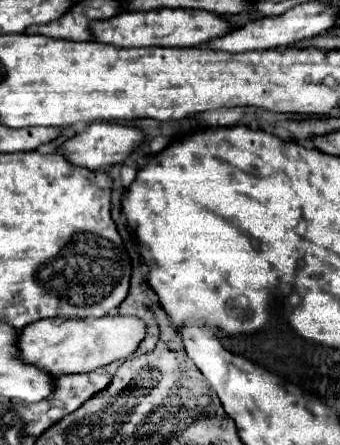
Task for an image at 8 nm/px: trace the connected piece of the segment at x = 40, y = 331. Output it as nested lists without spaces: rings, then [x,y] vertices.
[[[106,315],[100,319],[40,319],[32,325],[24,327],[20,333],[20,357],[30,361],[32,365],[40,365],[48,369],[56,377],[66,373],[88,373],[102,369],[118,359],[126,359],[132,355],[142,339],[146,337],[146,325],[138,317],[122,317],[122,315]]]

